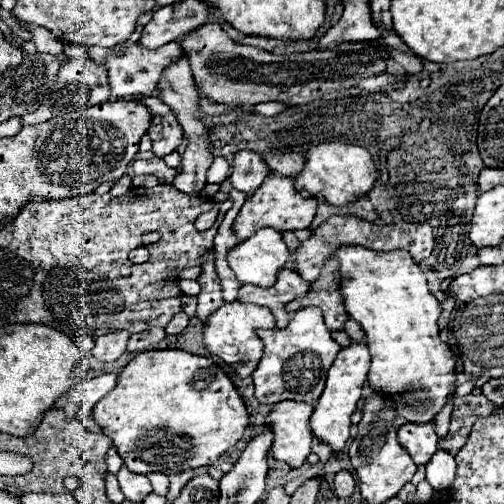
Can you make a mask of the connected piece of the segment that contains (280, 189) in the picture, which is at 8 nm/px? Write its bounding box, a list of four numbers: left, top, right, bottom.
[232,171,318,241]

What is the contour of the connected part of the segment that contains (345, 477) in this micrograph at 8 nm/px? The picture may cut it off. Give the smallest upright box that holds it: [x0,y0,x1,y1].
[334,471,356,499]

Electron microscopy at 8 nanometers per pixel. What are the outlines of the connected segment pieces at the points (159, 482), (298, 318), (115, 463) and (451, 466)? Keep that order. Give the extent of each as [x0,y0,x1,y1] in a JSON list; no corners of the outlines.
[[148,473,168,495],[252,307,340,405],[106,445,122,473],[426,449,456,491]]

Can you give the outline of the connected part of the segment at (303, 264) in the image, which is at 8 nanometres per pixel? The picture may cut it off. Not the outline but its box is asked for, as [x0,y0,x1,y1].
[288,215,434,283]

